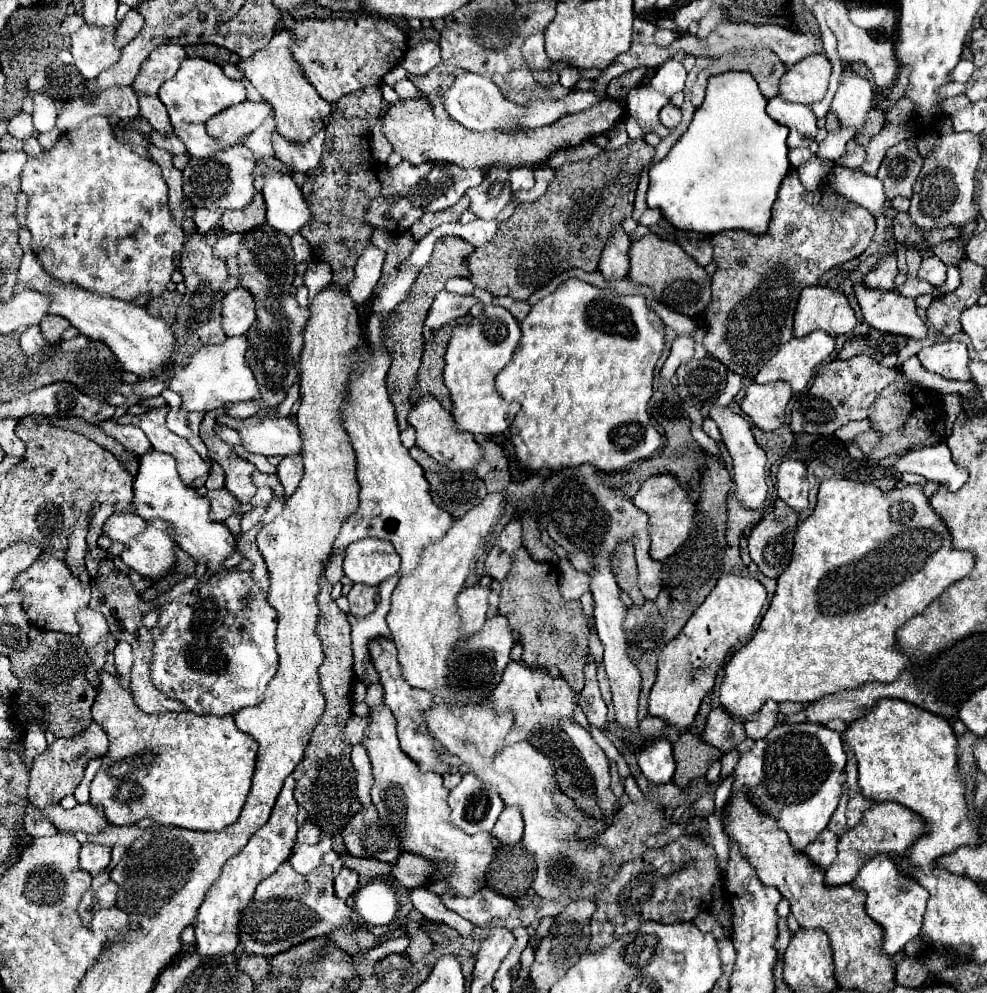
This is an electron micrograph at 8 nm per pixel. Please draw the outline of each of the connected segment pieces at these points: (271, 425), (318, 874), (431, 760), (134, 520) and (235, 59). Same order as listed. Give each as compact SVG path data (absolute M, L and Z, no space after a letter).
M292 416L286 418L266 418L250 426L236 428L242 440L242 448L250 454L262 456L288 456L300 454L302 440L296 420Z
M286 862L268 876L268 880L262 880L256 886L256 894L240 918L238 938L244 944L244 954L272 958L348 924L350 914L352 908L348 908L334 892L332 866L320 864L314 872L302 876Z
M384 638L372 640L368 648L370 648L370 658L372 658L376 670L380 672L380 684L384 686L384 702L392 710L392 714L396 716L396 722L398 722L400 748L420 766L420 770L424 770L424 772L434 770L434 772L446 774L448 770L452 770L452 764L446 764L440 758L440 754L446 752L446 748L426 728L426 712L436 704L434 702L434 694L432 692L426 692L426 690L418 690L418 688L408 686L408 682L402 676L400 664L396 660L398 650L396 650L396 646L394 646L392 640L384 640Z
M114 514L104 524L102 536L110 538L112 542L128 542L132 536L136 536L146 522L136 514Z
M202 44L202 46L186 46L184 50L186 50L188 56L202 56L202 58L208 58L208 60L220 64L220 66L224 66L224 64L238 64L240 62L238 54L232 54L230 50L220 48L220 46Z

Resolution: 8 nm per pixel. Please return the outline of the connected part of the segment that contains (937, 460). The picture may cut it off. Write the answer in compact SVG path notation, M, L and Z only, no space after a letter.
M944 442L930 448L918 448L900 456L896 462L896 468L902 474L904 472L920 474L930 482L946 486L950 492L958 492L968 480L968 470L962 466L956 466Z

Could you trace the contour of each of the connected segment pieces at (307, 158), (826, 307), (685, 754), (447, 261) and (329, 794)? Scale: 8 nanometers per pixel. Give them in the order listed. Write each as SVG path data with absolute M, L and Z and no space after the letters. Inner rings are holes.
M276 132L272 134L272 146L276 158L288 166L292 172L308 172L318 166L320 154L322 154L322 142L324 142L324 132L318 132L308 140L308 144L288 144L282 136Z
M828 286L804 288L794 314L794 336L806 336L814 330L824 330L830 336L850 334L856 326L854 310L848 298Z
M692 732L680 734L678 742L674 744L674 760L676 760L676 772L672 782L686 790L692 782L706 776L708 766L714 760L720 760L722 752L718 748L712 748L710 744L704 744L698 736Z
M444 236L438 238L434 244L434 254L430 258L430 262L418 272L416 284L412 286L412 292L408 294L408 300L404 304L400 304L400 308L396 308L396 312L388 314L384 320L384 332L386 332L386 348L392 354L392 366L390 372L386 376L388 382L388 392L390 392L390 400L396 408L396 420L398 420L398 428L400 432L408 428L406 416L410 412L410 392L414 388L416 382L416 372L420 368L420 356L422 356L422 344L424 344L424 336L422 336L422 326L426 320L426 314L434 302L436 292L440 292L444 288L444 282L452 276L470 276L468 270L468 256L474 252L474 248L464 242L462 238L456 236Z
M320 576L320 594L318 594L320 618L318 618L316 632L324 648L324 662L318 674L320 674L320 688L326 700L326 710L312 732L302 762L292 772L296 780L296 790L294 790L296 802L304 806L306 816L314 824L318 824L326 836L340 832L348 824L350 816L354 816L356 810L360 810L362 806L356 796L356 778L354 778L356 774L350 764L350 746L342 742L342 730L346 726L346 720L352 714L350 688L354 682L354 672L352 672L352 648L350 648L350 624L346 620L346 614L332 600L330 592L332 592L332 584L324 576Z

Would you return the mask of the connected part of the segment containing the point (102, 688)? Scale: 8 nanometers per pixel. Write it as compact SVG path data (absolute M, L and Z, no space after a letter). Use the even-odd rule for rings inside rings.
M100 670L98 680L100 684L92 704L92 718L106 732L110 748L90 784L90 802L104 808L106 820L114 826L132 826L150 816L162 826L178 826L200 832L220 832L232 826L238 820L250 792L258 750L254 738L240 732L232 716L198 716L194 712L142 714L134 706L130 690L124 690L116 676Z

